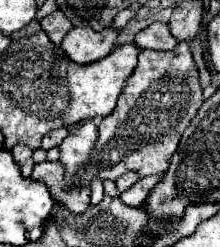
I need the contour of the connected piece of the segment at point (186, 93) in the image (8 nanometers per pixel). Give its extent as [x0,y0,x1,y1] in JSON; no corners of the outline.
[30,42,202,212]

